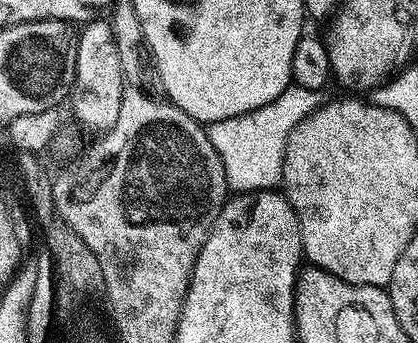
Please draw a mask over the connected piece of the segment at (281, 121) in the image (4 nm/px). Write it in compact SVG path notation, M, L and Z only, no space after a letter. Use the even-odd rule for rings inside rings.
M288 86L271 104L255 108L243 116L231 116L231 120L208 123L209 139L223 160L225 179L230 191L272 190L281 186L283 156L289 134L298 123L313 113L319 105L318 91L302 86Z

